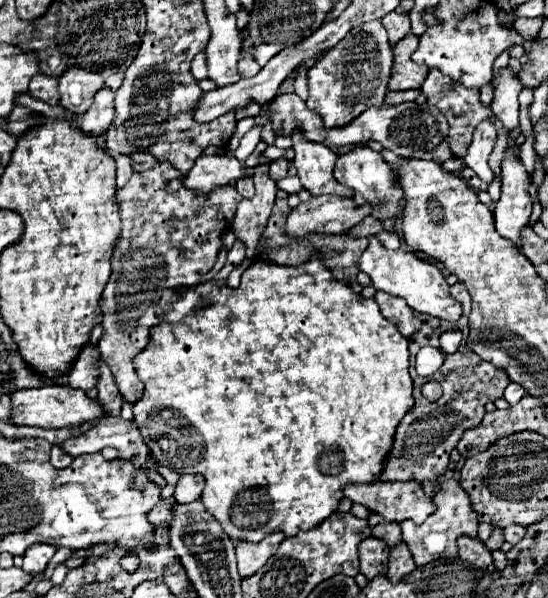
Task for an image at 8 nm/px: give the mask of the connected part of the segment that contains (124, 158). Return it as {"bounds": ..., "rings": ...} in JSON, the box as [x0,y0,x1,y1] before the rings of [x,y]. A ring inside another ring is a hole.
{"bounds":[115,155,133,187],"rings":[[[117,155],[115,163],[117,163],[117,187],[123,187],[133,175],[133,159],[129,155]]]}

